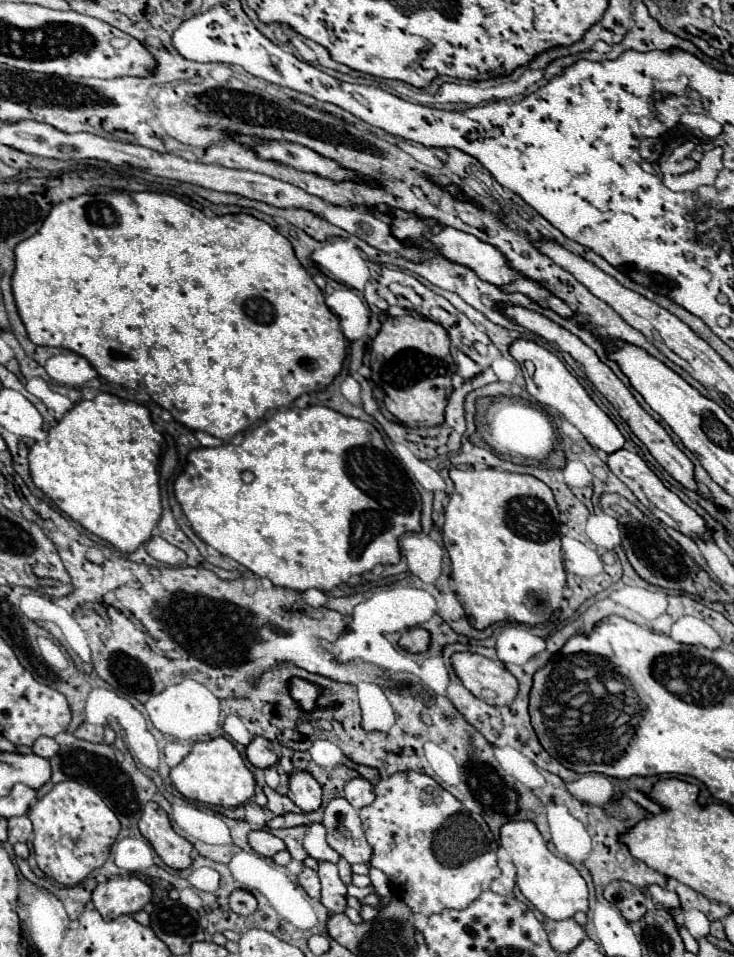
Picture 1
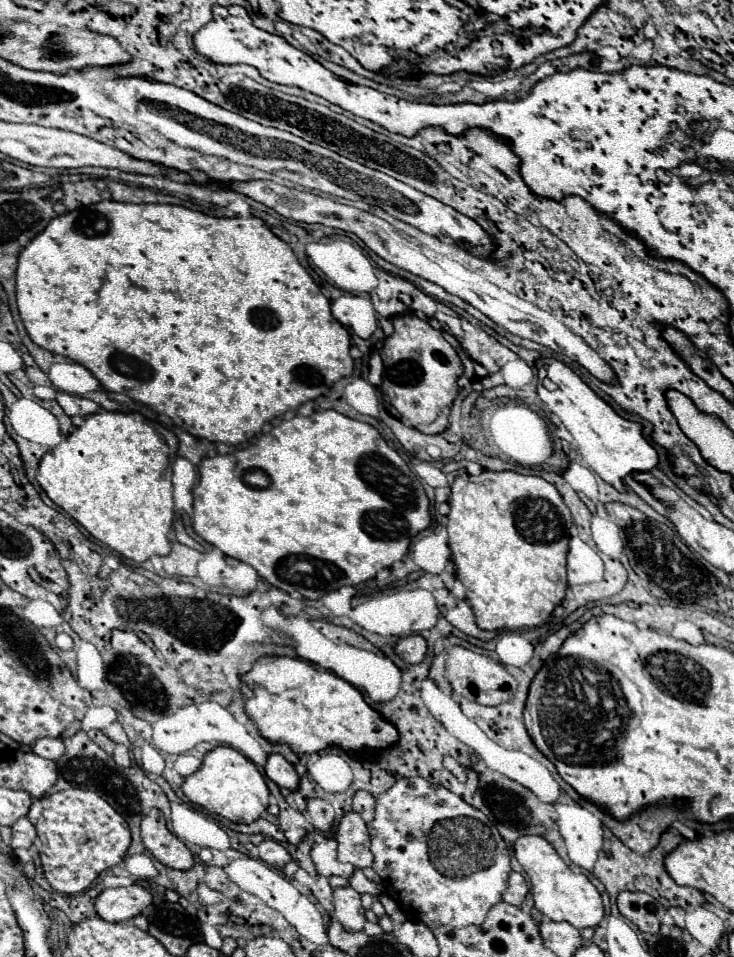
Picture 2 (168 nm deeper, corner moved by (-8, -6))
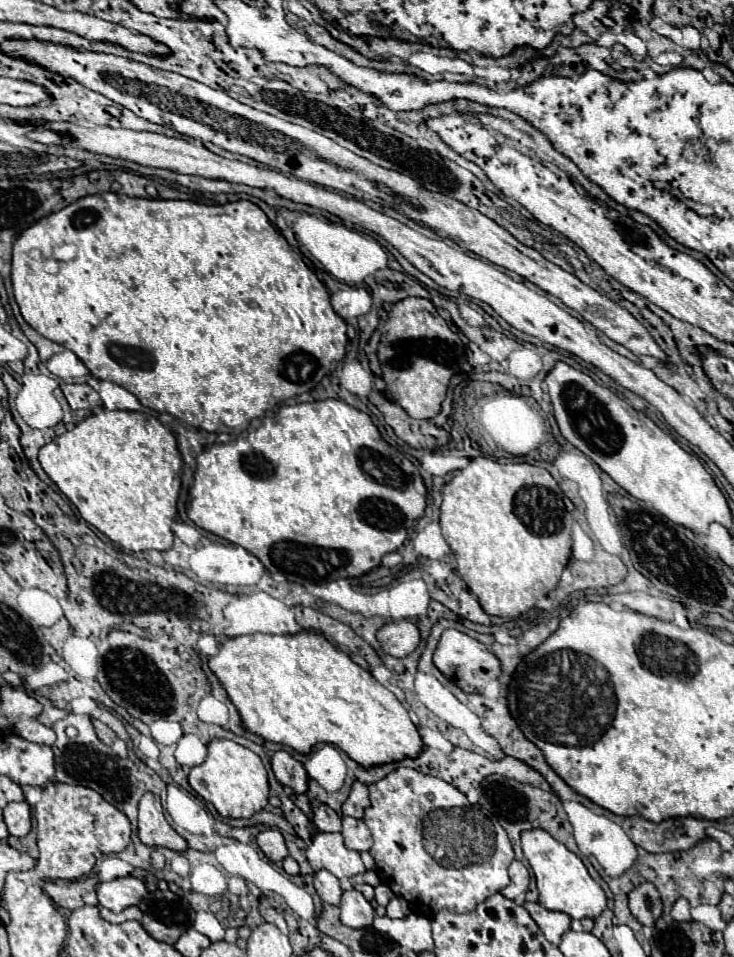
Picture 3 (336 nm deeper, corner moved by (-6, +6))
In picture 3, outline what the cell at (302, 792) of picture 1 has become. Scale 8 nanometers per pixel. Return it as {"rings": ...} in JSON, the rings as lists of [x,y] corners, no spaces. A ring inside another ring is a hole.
{"rings":[[[320,804],[314,812],[312,822],[316,824],[316,828],[320,832],[340,832],[342,824],[340,824],[340,816],[328,806],[328,804]]]}

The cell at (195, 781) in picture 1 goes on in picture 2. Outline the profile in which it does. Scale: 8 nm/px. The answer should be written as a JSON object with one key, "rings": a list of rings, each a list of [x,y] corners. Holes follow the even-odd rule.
{"rings":[[[230,746],[212,748],[204,756],[202,766],[184,780],[182,792],[186,798],[190,798],[194,804],[202,806],[210,814],[218,814],[230,822],[240,822],[240,824],[258,820],[266,810],[270,796],[264,776],[256,768],[256,764]]]}

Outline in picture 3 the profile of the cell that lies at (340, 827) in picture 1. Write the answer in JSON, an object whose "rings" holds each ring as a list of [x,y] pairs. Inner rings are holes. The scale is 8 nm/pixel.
{"rings":[[[342,816],[342,836],[344,836],[346,848],[350,850],[362,852],[362,850],[370,850],[372,846],[372,834],[364,824],[364,820]]]}

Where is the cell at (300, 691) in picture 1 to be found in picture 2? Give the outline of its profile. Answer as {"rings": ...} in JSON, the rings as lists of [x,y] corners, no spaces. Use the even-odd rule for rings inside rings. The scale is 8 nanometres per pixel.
{"rings":[[[262,656],[242,680],[254,692],[246,702],[246,712],[262,736],[270,742],[288,744],[296,754],[310,754],[328,746],[354,752],[362,748],[388,748],[398,740],[394,724],[372,710],[360,690],[332,672],[316,670],[302,658]]]}

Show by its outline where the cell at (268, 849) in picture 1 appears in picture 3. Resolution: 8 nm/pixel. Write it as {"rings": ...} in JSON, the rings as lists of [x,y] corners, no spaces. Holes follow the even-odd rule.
{"rings":[[[268,828],[264,832],[258,834],[256,838],[260,850],[272,860],[272,862],[282,862],[286,856],[288,856],[288,848],[286,848],[286,842],[284,842],[284,836],[280,830],[276,828]]]}

